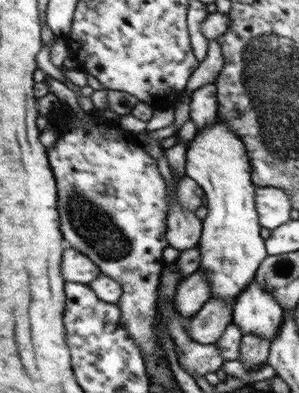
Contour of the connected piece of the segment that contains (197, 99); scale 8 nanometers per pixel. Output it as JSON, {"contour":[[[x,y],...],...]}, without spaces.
{"contour":[[[206,84],[193,91],[190,103],[190,120],[197,132],[214,124],[218,114],[216,84]]]}

